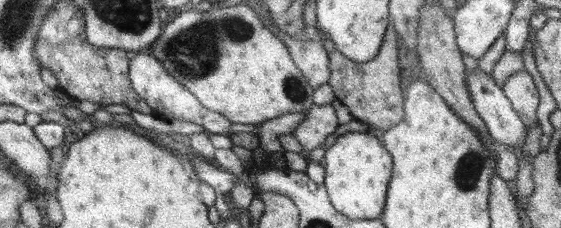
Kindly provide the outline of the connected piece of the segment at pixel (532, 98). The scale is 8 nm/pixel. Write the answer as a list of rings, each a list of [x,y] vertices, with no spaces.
[[[526,74],[512,77],[504,83],[502,88],[527,130],[534,123],[538,123],[536,109],[539,96],[533,80],[528,78]]]

